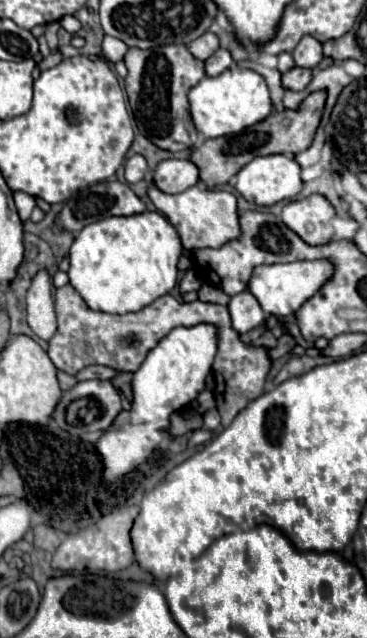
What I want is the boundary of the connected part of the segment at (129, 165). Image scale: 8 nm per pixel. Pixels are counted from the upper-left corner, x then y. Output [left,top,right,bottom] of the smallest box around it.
[125,155,147,183]

